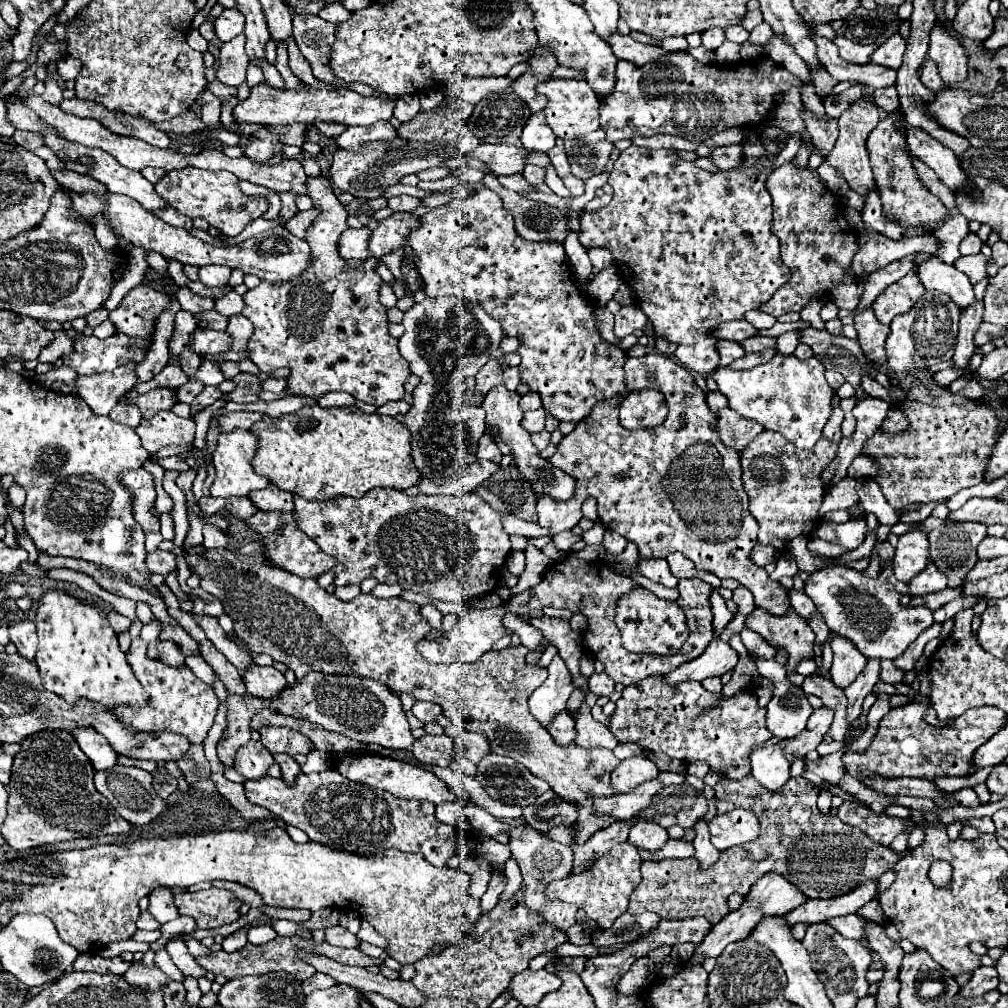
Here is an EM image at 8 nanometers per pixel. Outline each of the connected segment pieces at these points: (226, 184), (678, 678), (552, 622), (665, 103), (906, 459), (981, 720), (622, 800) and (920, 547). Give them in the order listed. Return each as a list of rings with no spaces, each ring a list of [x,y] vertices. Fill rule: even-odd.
[[[186,167],[180,171],[168,171],[156,183],[156,191],[182,215],[188,215],[190,219],[202,217],[212,227],[220,229],[228,237],[238,235],[252,219],[260,217],[268,209],[266,197],[254,199],[254,197],[244,195],[238,187],[236,175],[228,171],[204,171],[204,169],[194,169],[194,167]]]
[[[712,639],[702,655],[682,663],[672,673],[664,675],[666,683],[684,683],[684,681],[704,681],[708,677],[722,677],[726,671],[734,669],[738,663],[738,653],[724,643],[722,639]]]
[[[532,617],[528,623],[534,625],[536,629],[540,629],[548,639],[552,639],[552,645],[558,647],[560,657],[566,661],[566,665],[574,677],[574,685],[584,687],[584,691],[588,691],[586,689],[588,679],[578,669],[578,661],[582,657],[582,645],[580,645],[582,635],[578,631],[572,631],[568,621],[554,619],[554,617]]]
[[[682,53],[682,55],[668,55],[664,57],[666,61],[662,63],[648,63],[644,67],[636,67],[634,63],[628,63],[628,61],[618,61],[616,65],[616,87],[612,91],[612,95],[608,95],[608,99],[600,99],[598,95],[598,103],[600,103],[600,127],[606,131],[606,137],[608,141],[618,141],[618,139],[632,139],[632,137],[638,137],[638,135],[656,135],[656,133],[670,133],[670,135],[680,135],[680,137],[688,137],[688,139],[694,139],[696,143],[700,143],[702,139],[706,137],[712,137],[714,133],[718,131],[724,131],[728,127],[744,127],[744,125],[752,125],[752,123],[758,123],[762,121],[768,113],[772,113],[774,109],[774,101],[772,101],[772,95],[774,93],[780,93],[780,91],[788,91],[792,85],[802,85],[802,81],[798,77],[794,77],[792,73],[788,73],[782,65],[774,63],[770,57],[762,57],[762,59],[752,59],[752,61],[740,61],[740,63],[734,63],[734,65],[720,65],[720,63],[700,63],[696,61],[692,55],[688,53]]]
[[[926,369],[912,371],[900,383],[910,387],[902,401],[910,421],[908,429],[898,435],[876,431],[862,451],[862,455],[872,455],[880,463],[876,481],[886,501],[894,509],[902,509],[910,503],[936,503],[960,489],[980,483],[996,445],[998,431],[1002,429],[998,417],[984,403],[970,401],[960,393],[950,393],[932,385],[932,375],[928,375]]]
[[[910,701],[902,707],[890,709],[890,713],[880,719],[878,733],[872,737],[868,749],[864,753],[848,751],[842,757],[846,773],[854,779],[864,775],[882,775],[888,779],[906,775],[930,781],[946,775],[968,777],[976,773],[976,767],[972,767],[972,753],[1000,729],[1000,725],[1006,721],[1006,713],[998,707],[976,707],[966,711],[948,727],[934,727],[924,721],[928,709],[930,701]]]
[[[658,779],[646,781],[630,793],[610,795],[610,797],[596,797],[594,799],[594,813],[596,815],[610,815],[614,819],[630,819],[638,815],[644,807],[650,805],[650,799],[658,795],[664,785]]]
[[[912,523],[910,525],[912,529],[908,529],[904,535],[900,535],[898,539],[898,545],[896,545],[896,559],[894,559],[894,575],[908,583],[914,575],[918,575],[924,565],[926,565],[926,559],[928,559],[928,533],[922,527],[922,523]]]

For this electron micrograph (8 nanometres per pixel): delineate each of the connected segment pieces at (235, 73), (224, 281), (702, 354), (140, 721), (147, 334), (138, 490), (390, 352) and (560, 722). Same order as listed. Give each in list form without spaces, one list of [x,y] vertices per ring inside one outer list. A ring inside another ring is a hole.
[[[240,33],[232,41],[224,43],[218,57],[218,71],[216,77],[232,87],[238,87],[246,81],[246,67],[248,67],[248,55],[244,51],[246,37]]]
[[[226,265],[200,267],[200,281],[206,287],[222,287],[222,285],[228,285],[230,273],[232,273],[232,269],[228,269]]]
[[[758,137],[754,141],[744,141],[742,143],[744,147],[744,167],[736,167],[736,171],[718,171],[718,173],[710,173],[710,171],[704,171],[704,169],[698,169],[694,163],[690,161],[684,161],[680,155],[676,155],[672,149],[648,149],[648,147],[628,147],[620,153],[620,157],[616,159],[612,171],[610,171],[610,179],[608,183],[612,183],[612,189],[614,189],[614,197],[610,201],[608,207],[602,207],[600,211],[584,211],[582,217],[578,217],[580,221],[580,231],[578,231],[578,241],[586,247],[586,249],[592,249],[592,247],[604,247],[612,253],[614,257],[614,263],[624,279],[626,285],[632,287],[632,291],[636,293],[636,299],[638,299],[638,305],[640,309],[644,311],[644,315],[648,317],[648,321],[656,327],[656,333],[666,337],[668,341],[676,343],[678,349],[674,351],[674,355],[680,359],[680,363],[690,369],[690,371],[696,371],[696,373],[712,373],[718,365],[720,365],[720,355],[716,351],[716,343],[718,339],[712,335],[716,331],[716,327],[720,323],[726,323],[726,321],[734,321],[734,319],[744,319],[746,311],[750,309],[760,309],[772,295],[774,291],[786,283],[790,279],[790,271],[788,267],[782,263],[780,259],[780,241],[776,239],[776,235],[772,235],[770,231],[770,225],[772,225],[772,197],[768,195],[768,189],[766,189],[766,181],[768,181],[768,175],[772,173],[772,167],[774,167],[774,161],[778,157],[778,153],[786,147],[786,143],[782,139],[766,139],[766,137]],[[768,143],[776,143],[778,145],[778,151],[776,153],[768,153],[764,147]]]
[[[136,637],[130,645],[130,651],[126,653],[126,659],[130,667],[134,669],[136,679],[142,683],[148,695],[148,703],[144,707],[128,707],[120,705],[114,707],[112,713],[124,721],[124,727],[128,731],[144,731],[144,733],[158,733],[158,731],[170,731],[184,735],[190,745],[202,743],[214,725],[219,699],[214,693],[214,689],[206,683],[202,683],[188,665],[184,667],[168,667],[166,663],[160,663],[158,659],[150,659],[146,655],[148,643],[144,643],[140,637]]]
[[[134,287],[120,303],[118,309],[110,311],[110,321],[118,333],[128,337],[148,339],[148,345],[154,341],[154,331],[158,315],[170,307],[172,299],[164,291],[152,287]]]
[[[134,469],[124,471],[120,475],[120,481],[134,493],[134,519],[142,525],[144,533],[160,533],[160,521],[154,511],[156,491],[152,475],[144,469]]]
[[[308,177],[308,195],[322,213],[306,231],[306,243],[312,251],[312,267],[300,275],[300,279],[290,279],[288,283],[268,283],[262,281],[256,289],[244,295],[246,307],[244,315],[254,323],[254,333],[248,341],[250,359],[264,373],[272,373],[278,367],[290,367],[288,393],[304,397],[322,397],[330,391],[346,391],[360,401],[372,403],[376,407],[388,401],[404,399],[404,383],[410,377],[408,361],[398,351],[398,339],[388,331],[386,307],[378,301],[378,291],[382,287],[382,277],[376,273],[380,259],[366,259],[360,267],[350,267],[346,259],[340,259],[338,241],[348,229],[348,211],[334,195],[330,181],[324,177]]]
[[[562,711],[562,713],[558,713],[556,719],[552,721],[552,727],[548,727],[548,733],[552,735],[552,739],[554,739],[560,747],[568,747],[568,745],[574,741],[574,737],[576,737],[574,725],[576,725],[574,719],[572,719],[566,711]]]

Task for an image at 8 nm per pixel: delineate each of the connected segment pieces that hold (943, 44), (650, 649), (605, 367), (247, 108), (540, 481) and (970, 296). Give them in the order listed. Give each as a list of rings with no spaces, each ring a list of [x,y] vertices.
[[[936,25],[930,35],[928,57],[938,63],[942,81],[964,81],[968,77],[968,57],[964,49],[940,25]]]
[[[638,587],[628,595],[622,595],[616,609],[616,625],[622,633],[622,643],[628,651],[652,653],[652,655],[672,655],[676,653],[688,637],[688,625],[684,611],[672,603],[658,599],[652,591]]]
[[[478,189],[466,199],[452,199],[450,203],[426,213],[420,221],[422,225],[408,235],[408,245],[418,255],[416,269],[422,277],[424,293],[428,297],[454,295],[466,299],[468,303],[480,303],[480,307],[484,307],[484,311],[488,311],[488,315],[504,327],[506,337],[516,337],[520,341],[518,353],[522,357],[522,363],[518,365],[520,379],[530,387],[530,391],[536,391],[542,397],[542,407],[552,417],[558,421],[578,423],[598,401],[612,399],[612,395],[622,393],[624,401],[620,403],[620,419],[628,429],[650,429],[666,419],[664,395],[660,391],[624,391],[624,363],[628,355],[602,339],[594,305],[590,305],[590,299],[578,291],[580,283],[570,271],[562,243],[520,239],[514,229],[512,213],[504,209],[502,199],[490,189]]]
[[[258,83],[250,89],[250,97],[234,107],[234,119],[238,123],[264,123],[264,125],[292,125],[292,123],[316,125],[320,121],[342,125],[372,125],[376,121],[388,121],[392,117],[394,101],[362,96],[346,87],[318,89],[306,83],[302,85],[304,87],[294,93],[292,89],[274,89],[270,83]]]
[[[504,385],[494,387],[494,389],[484,397],[484,403],[482,403],[482,409],[486,411],[486,425],[488,425],[490,429],[498,431],[500,437],[502,437],[502,441],[512,449],[512,457],[514,457],[514,461],[516,461],[518,471],[520,471],[522,477],[532,485],[532,489],[534,489],[534,493],[536,493],[538,497],[540,497],[540,495],[548,495],[548,497],[554,499],[554,501],[568,501],[568,499],[572,499],[574,489],[576,489],[574,479],[572,479],[568,473],[564,473],[564,471],[552,467],[552,463],[550,463],[548,459],[540,457],[540,451],[538,451],[538,449],[532,445],[532,441],[530,441],[530,433],[524,431],[524,427],[520,425],[520,421],[522,421],[522,411],[520,411],[520,407],[518,407],[518,401],[520,401],[520,395],[518,395],[516,391],[508,391]]]
[[[932,257],[920,265],[918,277],[926,289],[948,295],[960,309],[974,303],[974,289],[968,275],[958,271],[954,265],[946,265]]]

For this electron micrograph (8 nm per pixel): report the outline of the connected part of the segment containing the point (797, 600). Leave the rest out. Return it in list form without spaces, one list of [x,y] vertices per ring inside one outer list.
[[[790,589],[790,603],[794,607],[794,611],[804,617],[804,619],[810,619],[814,613],[816,613],[816,607],[814,603],[806,597],[804,591],[796,591],[796,589]]]

